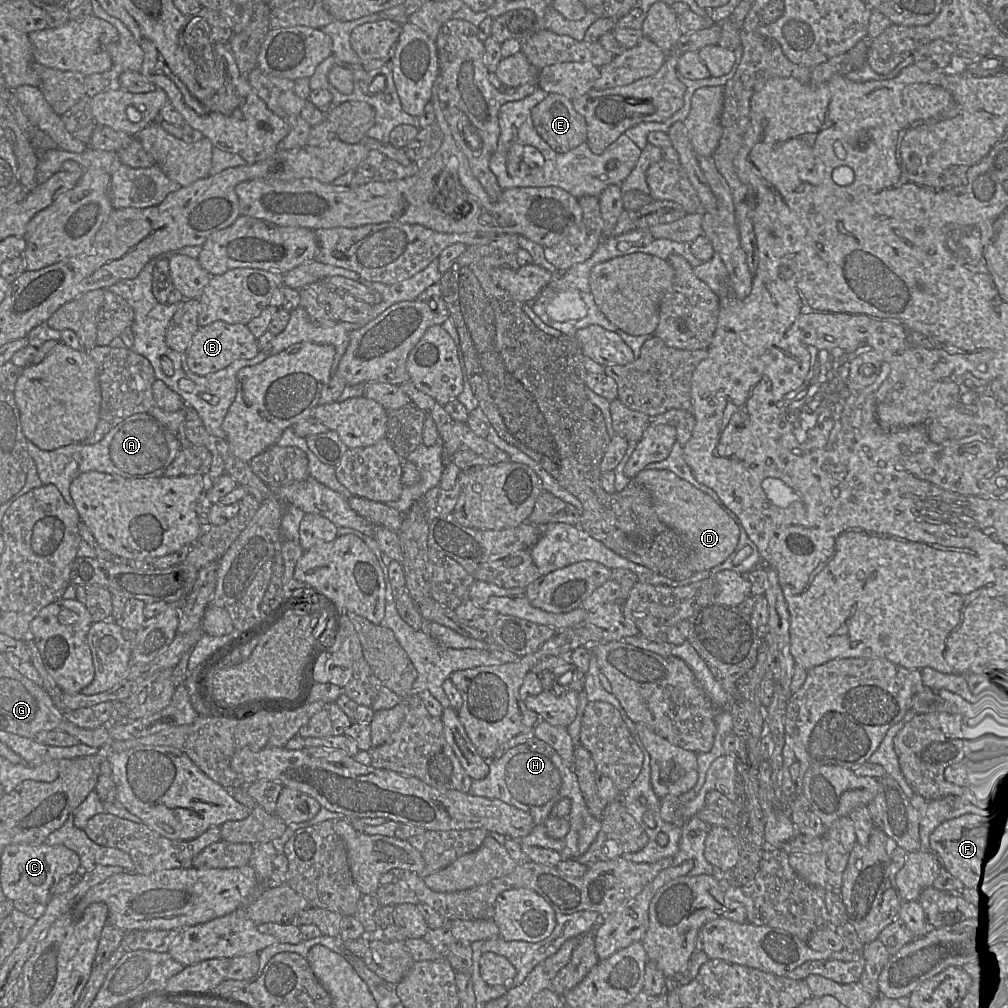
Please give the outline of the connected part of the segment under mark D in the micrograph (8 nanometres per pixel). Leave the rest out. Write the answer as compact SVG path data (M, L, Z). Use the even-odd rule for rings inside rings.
M643 469L634 478L649 491L658 519L681 537L694 573L723 563L734 551L739 541L739 527L710 496L670 470Z

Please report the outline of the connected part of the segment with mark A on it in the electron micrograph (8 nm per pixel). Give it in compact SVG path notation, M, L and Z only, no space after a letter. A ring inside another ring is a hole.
M147 413L134 414L113 427L95 444L73 443L51 451L38 448L27 440L28 453L34 460L43 485L57 487L67 504L74 507L70 495L71 482L80 474L97 471L120 475L128 479L147 479L164 475L173 462L182 443L177 435Z

